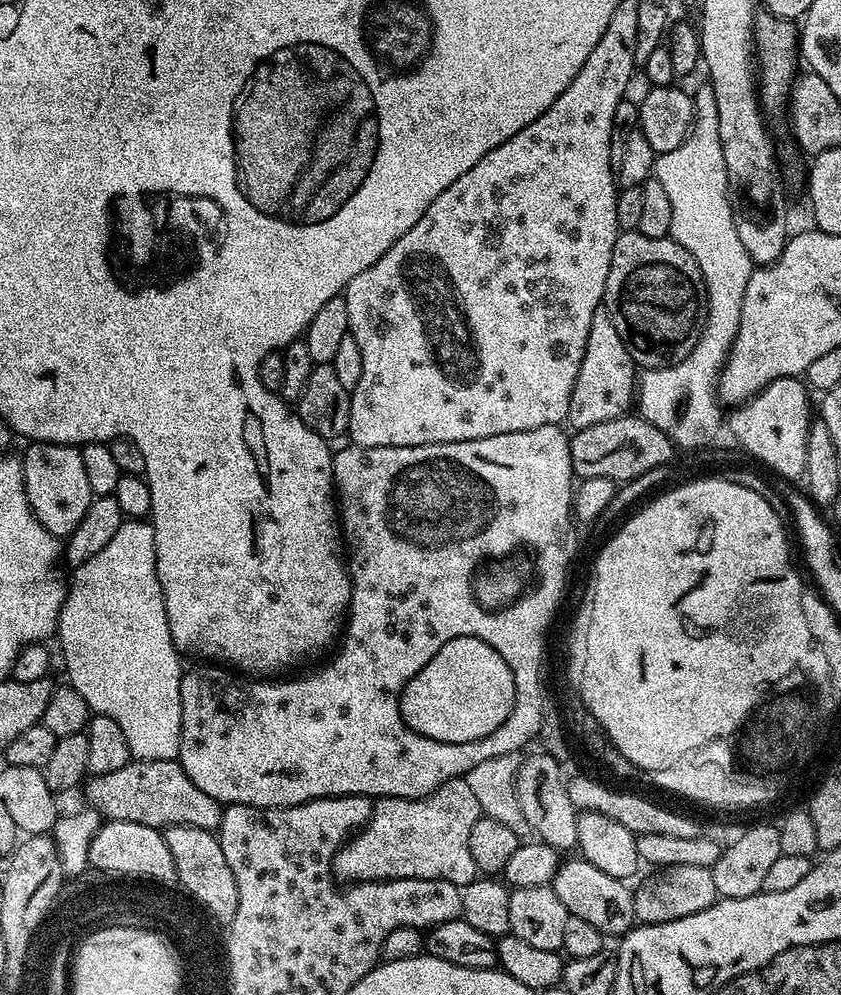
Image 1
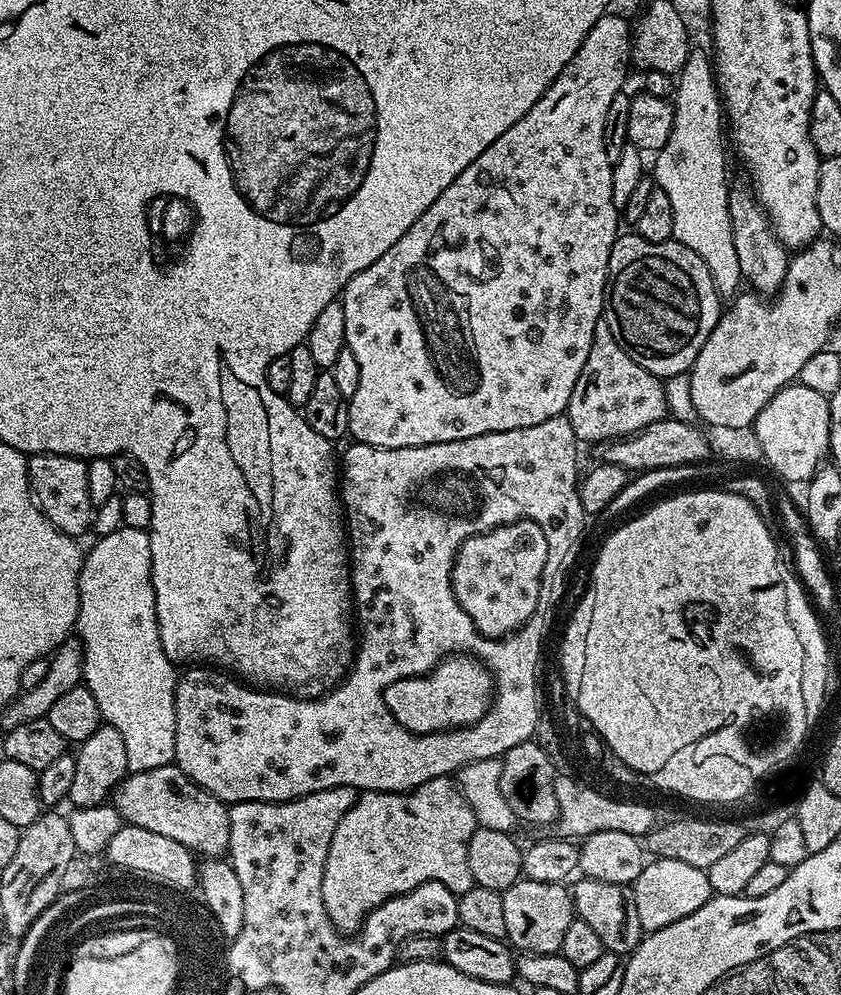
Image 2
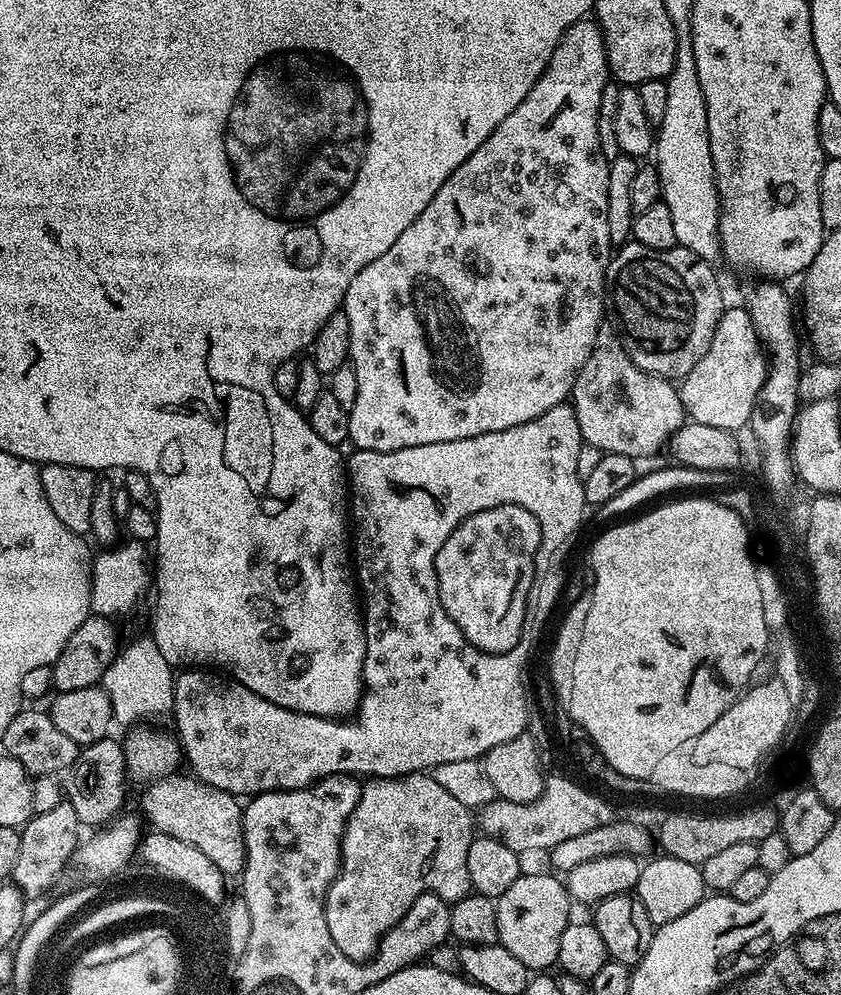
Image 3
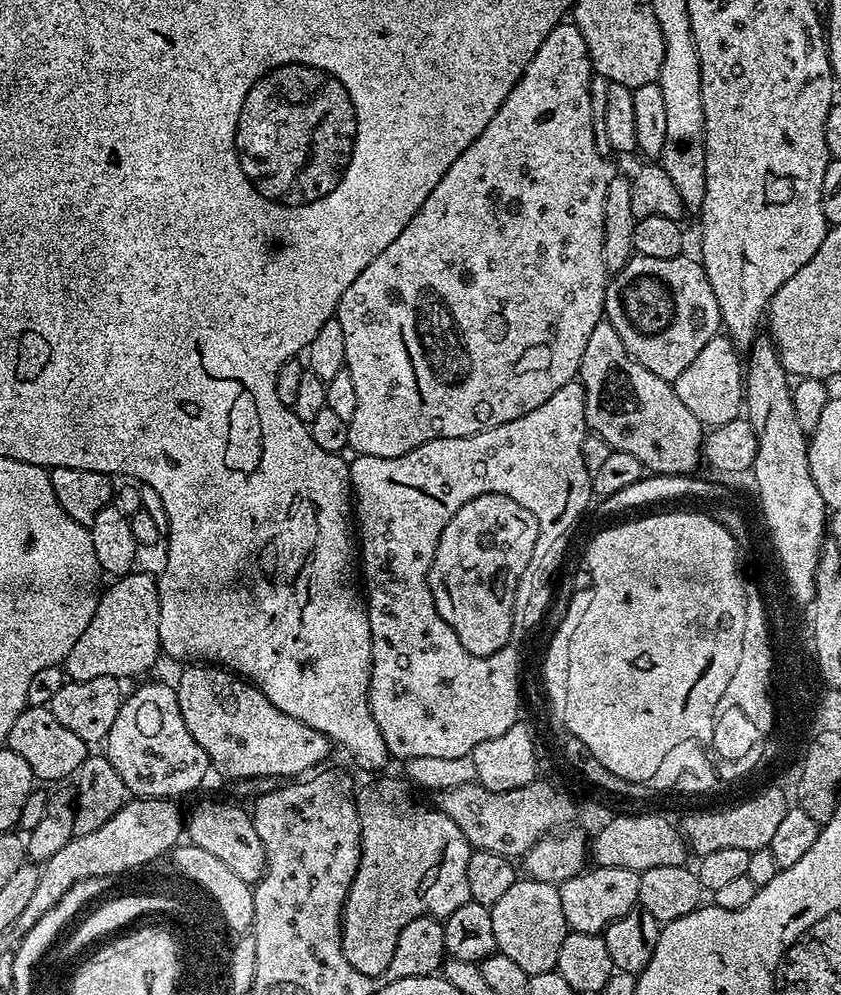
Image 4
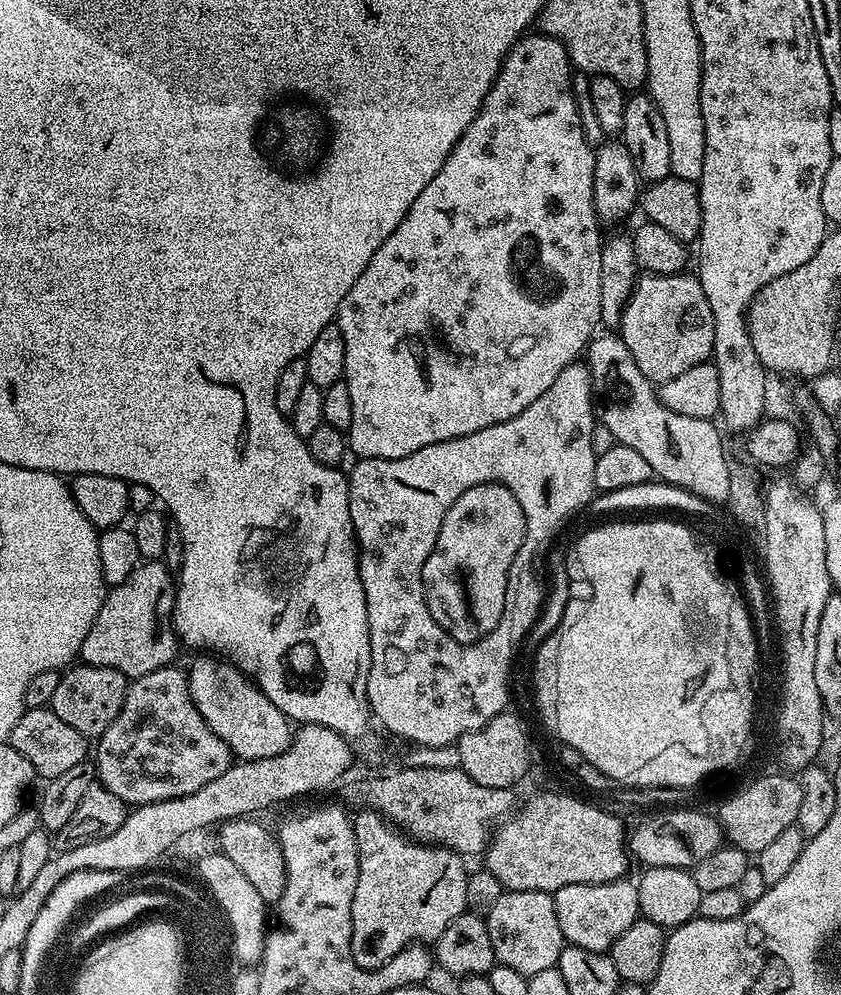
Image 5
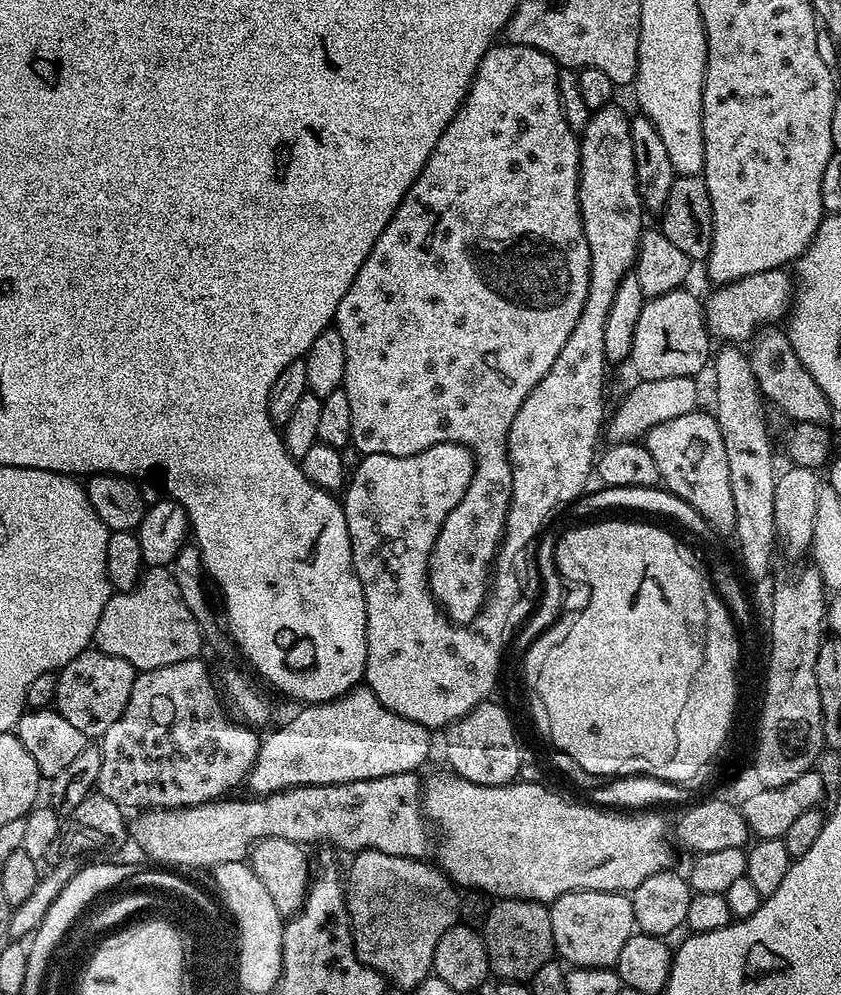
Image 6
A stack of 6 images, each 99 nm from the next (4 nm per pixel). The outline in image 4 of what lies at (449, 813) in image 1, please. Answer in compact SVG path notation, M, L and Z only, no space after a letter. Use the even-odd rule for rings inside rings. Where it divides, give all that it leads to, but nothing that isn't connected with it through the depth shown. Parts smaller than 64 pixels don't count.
M383 776L369 779L372 781L361 792L359 789L355 793L360 819L360 865L354 874L354 882L340 918L342 954L346 954L346 962L350 962L358 974L367 976L380 976L382 970L390 966L398 938L402 930L414 922L414 918L447 918L454 914L454 910L458 910L458 906L466 906L472 898L470 885L466 882L466 866L474 849L468 843L466 834L462 834L454 818L441 812L439 807L419 804L412 797L414 788L407 779L395 780L392 776Z

